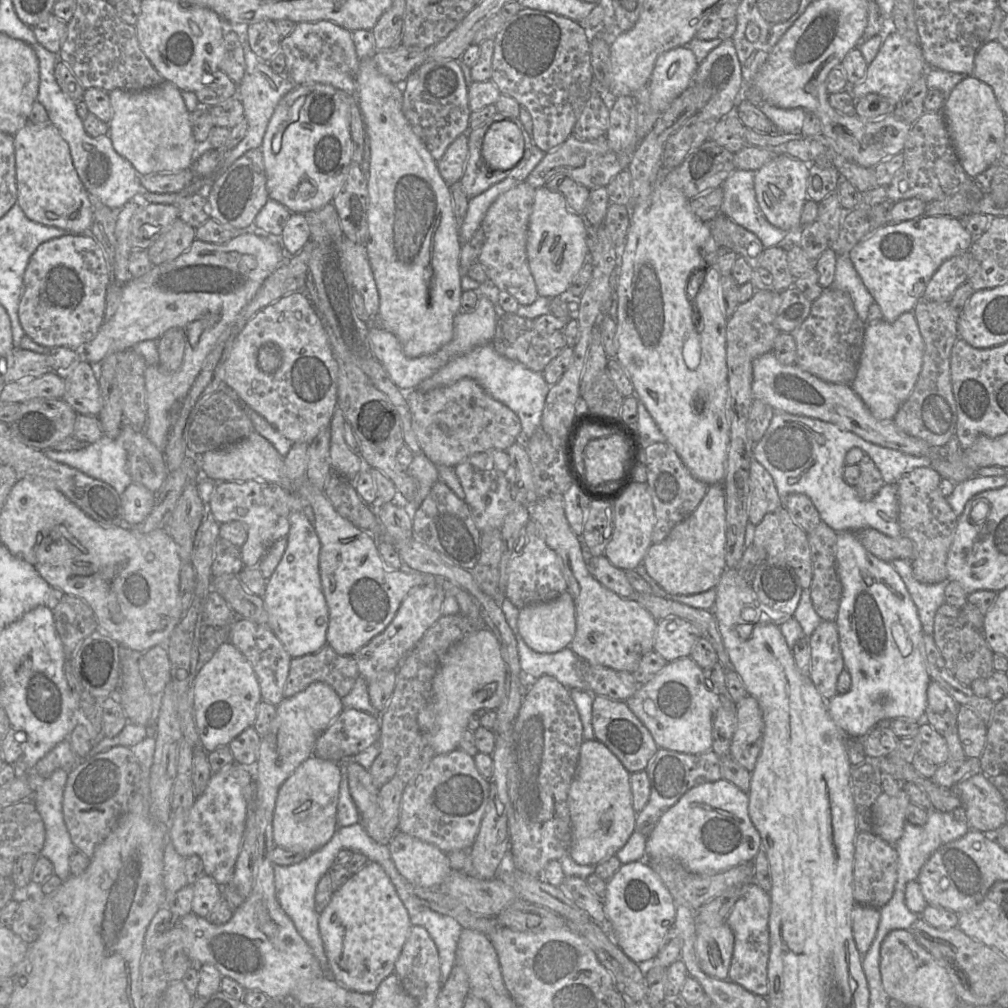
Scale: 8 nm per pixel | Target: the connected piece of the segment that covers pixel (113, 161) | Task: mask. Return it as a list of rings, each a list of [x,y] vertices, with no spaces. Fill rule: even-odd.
[[[67,134],[67,144],[70,149],[73,165],[79,179],[83,183],[89,196],[98,198],[104,205],[117,213],[128,202],[137,200],[142,190],[139,175],[130,162],[120,156],[113,148],[109,135],[101,135],[100,140],[93,147],[88,143],[77,143],[71,134]]]

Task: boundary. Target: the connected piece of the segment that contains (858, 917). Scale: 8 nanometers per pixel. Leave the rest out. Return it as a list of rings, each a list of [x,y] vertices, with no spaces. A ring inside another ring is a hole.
[[[855,904],[851,919],[854,941],[863,957],[876,936],[880,921],[880,910],[862,904]]]

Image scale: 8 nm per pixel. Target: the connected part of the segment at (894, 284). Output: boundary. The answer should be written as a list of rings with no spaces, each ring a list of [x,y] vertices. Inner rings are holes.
[[[921,216],[912,220],[888,223],[853,246],[848,254],[864,285],[882,311],[883,319],[894,322],[901,314],[912,312],[923,298],[930,279],[947,259],[969,251],[973,237],[967,231],[963,220],[947,216]]]

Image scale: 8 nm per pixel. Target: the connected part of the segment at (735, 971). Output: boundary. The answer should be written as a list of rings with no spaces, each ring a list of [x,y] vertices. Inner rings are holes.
[[[753,880],[746,883],[726,920],[734,935],[734,948],[729,967],[729,979],[746,990],[766,997],[768,994],[767,968],[770,955],[769,914],[770,896]]]

